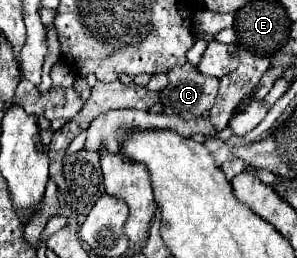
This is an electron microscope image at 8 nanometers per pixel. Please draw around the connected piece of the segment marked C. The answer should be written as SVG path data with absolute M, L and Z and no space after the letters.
M188 61L182 67L168 71L168 87L162 89L164 113L178 115L182 119L200 117L211 109L218 95L218 79L202 75Z

